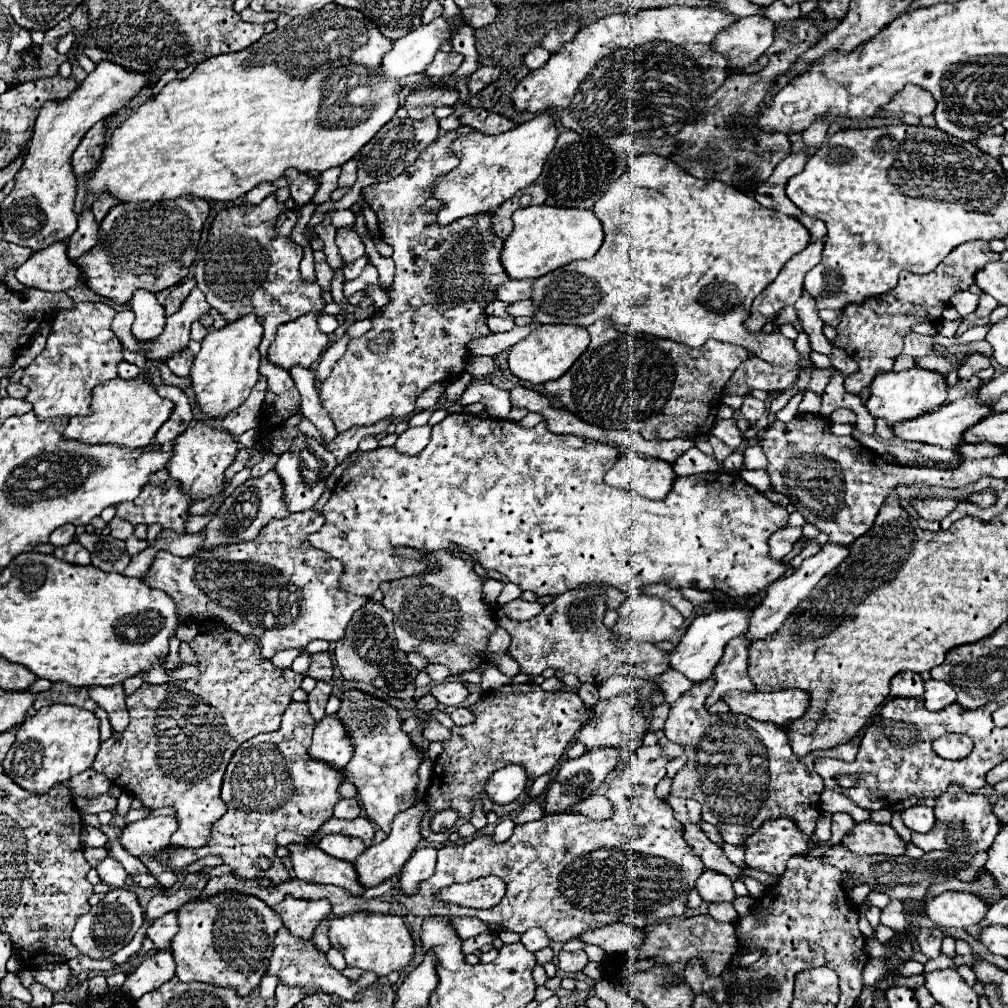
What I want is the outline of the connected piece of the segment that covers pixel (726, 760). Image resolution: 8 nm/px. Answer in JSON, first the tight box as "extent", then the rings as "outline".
{"extent":[664,680,858,846],"outline":[[[714,680],[696,684],[682,694],[672,706],[664,726],[668,740],[684,744],[688,762],[672,778],[672,796],[698,800],[704,808],[704,820],[714,824],[724,842],[744,846],[746,838],[756,832],[766,820],[786,816],[796,822],[800,832],[814,834],[820,816],[820,792],[824,790],[822,778],[814,770],[814,762],[832,756],[844,762],[856,758],[858,742],[850,740],[838,748],[824,752],[810,752],[798,760],[792,756],[786,730],[770,722],[756,722],[748,716],[736,714],[708,714],[704,700],[712,692]]]}

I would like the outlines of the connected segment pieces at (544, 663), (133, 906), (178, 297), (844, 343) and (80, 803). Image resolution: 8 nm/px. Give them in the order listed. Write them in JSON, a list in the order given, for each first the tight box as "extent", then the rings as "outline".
[{"extent":[496,586,668,686],"outline":[[[588,586],[568,590],[556,596],[552,604],[544,606],[538,616],[526,622],[510,620],[502,608],[504,604],[496,604],[498,626],[510,634],[512,644],[508,652],[528,676],[538,676],[546,668],[554,668],[562,674],[574,674],[580,682],[598,686],[616,674],[656,678],[668,670],[668,654],[660,648],[646,648],[646,652],[642,652],[638,646],[620,646],[612,642],[612,632],[602,622],[606,614],[606,596],[600,588]]]},{"extent":[72,888,144,960],"outline":[[[112,888],[102,902],[92,906],[88,914],[78,918],[76,928],[72,932],[72,944],[78,948],[80,954],[90,956],[94,960],[110,958],[114,952],[118,952],[124,944],[132,940],[142,922],[144,922],[144,910],[138,902],[136,892],[126,888]]]},{"extent":[164,278,196,316],"outline":[[[188,278],[186,282],[182,282],[180,286],[176,286],[176,288],[168,294],[168,298],[166,298],[166,302],[164,302],[166,316],[174,314],[174,312],[182,306],[182,302],[186,300],[186,296],[190,294],[190,290],[192,290],[194,286],[196,286],[196,280],[194,280],[194,278]]]},{"extent":[834,242,1000,394],"outline":[[[964,242],[958,248],[954,248],[930,274],[920,276],[912,272],[900,272],[900,280],[894,290],[886,292],[878,300],[872,298],[860,306],[846,306],[842,312],[842,320],[836,326],[838,336],[834,344],[838,348],[844,348],[858,364],[864,364],[860,372],[844,380],[846,390],[852,394],[860,394],[860,390],[866,388],[876,374],[890,372],[894,360],[902,354],[904,336],[912,332],[912,326],[922,322],[940,322],[944,308],[950,306],[950,298],[960,290],[968,290],[974,284],[976,272],[992,260],[1000,260],[1000,254],[992,252],[988,242]]]},{"extent":[74,794,116,814],"outline":[[[100,794],[96,798],[74,796],[74,802],[76,802],[78,810],[82,810],[84,814],[100,814],[104,810],[110,810],[110,812],[116,810],[116,798],[110,794]]]}]

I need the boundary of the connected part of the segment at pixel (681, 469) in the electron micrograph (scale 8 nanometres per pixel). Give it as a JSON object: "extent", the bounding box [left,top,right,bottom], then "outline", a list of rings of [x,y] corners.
{"extent":[672,448,718,476],"outline":[[[690,448],[688,452],[684,452],[680,456],[680,460],[676,460],[672,470],[678,476],[690,476],[690,474],[700,474],[700,472],[716,472],[718,462],[714,456],[708,456],[708,454],[700,452],[698,448]]]}

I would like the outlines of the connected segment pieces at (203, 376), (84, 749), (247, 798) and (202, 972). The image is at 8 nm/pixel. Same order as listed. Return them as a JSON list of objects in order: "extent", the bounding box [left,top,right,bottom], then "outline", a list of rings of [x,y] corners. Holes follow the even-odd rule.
[{"extent":[190,316,262,418],"outline":[[[244,316],[220,330],[214,330],[202,340],[202,350],[194,356],[194,366],[190,370],[190,380],[194,388],[196,402],[204,414],[210,418],[224,418],[228,412],[236,410],[250,396],[250,390],[260,378],[258,364],[258,344],[262,340],[262,326],[256,316]]]},{"extent":[2,704,100,794],"outline":[[[52,704],[36,712],[16,730],[16,742],[8,750],[2,766],[4,772],[24,790],[44,794],[54,784],[66,782],[72,776],[92,766],[100,748],[100,720],[94,712],[88,712],[70,704]]]},{"extent":[166,702,346,884],"outline":[[[292,702],[284,712],[278,730],[258,734],[240,744],[222,780],[222,800],[226,802],[228,812],[214,824],[210,842],[196,850],[172,848],[168,850],[166,862],[180,872],[192,862],[216,854],[222,856],[224,864],[234,868],[232,874],[238,878],[260,878],[260,874],[264,874],[276,884],[286,882],[290,878],[288,870],[274,852],[276,834],[288,828],[310,838],[328,818],[332,818],[334,804],[340,800],[338,786],[346,780],[344,770],[336,770],[330,764],[308,756],[314,726],[316,722],[308,712],[308,704]],[[262,856],[272,862],[268,870],[258,866],[258,858]]]},{"extent":[170,892,282,996],"outline":[[[220,892],[206,900],[190,900],[178,912],[178,932],[170,950],[176,960],[180,982],[206,982],[234,986],[240,996],[248,996],[268,970],[272,940],[282,928],[280,916],[256,896],[242,892]]]}]

